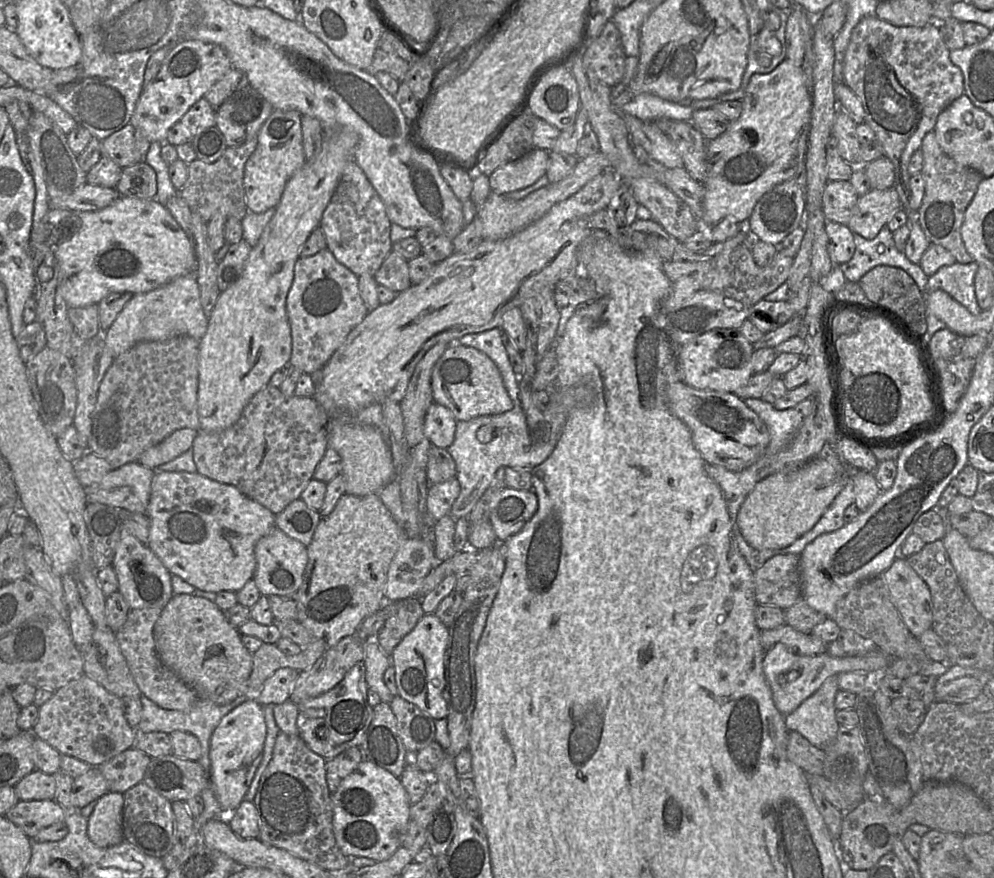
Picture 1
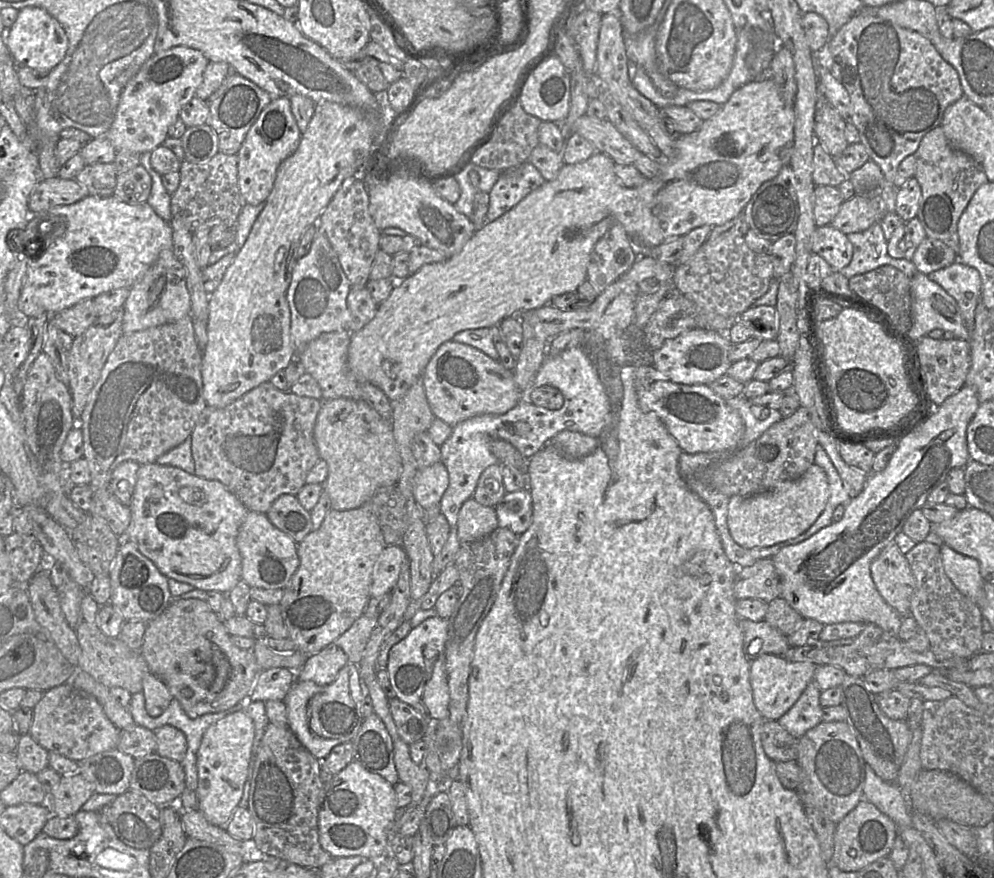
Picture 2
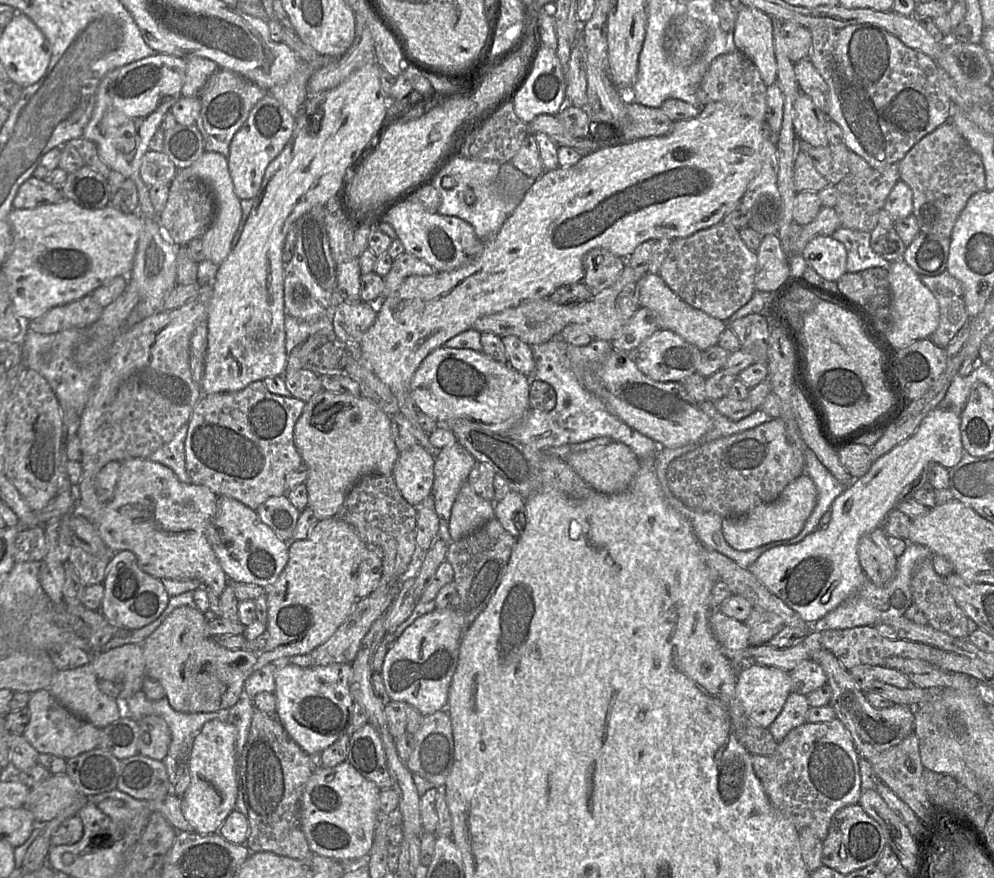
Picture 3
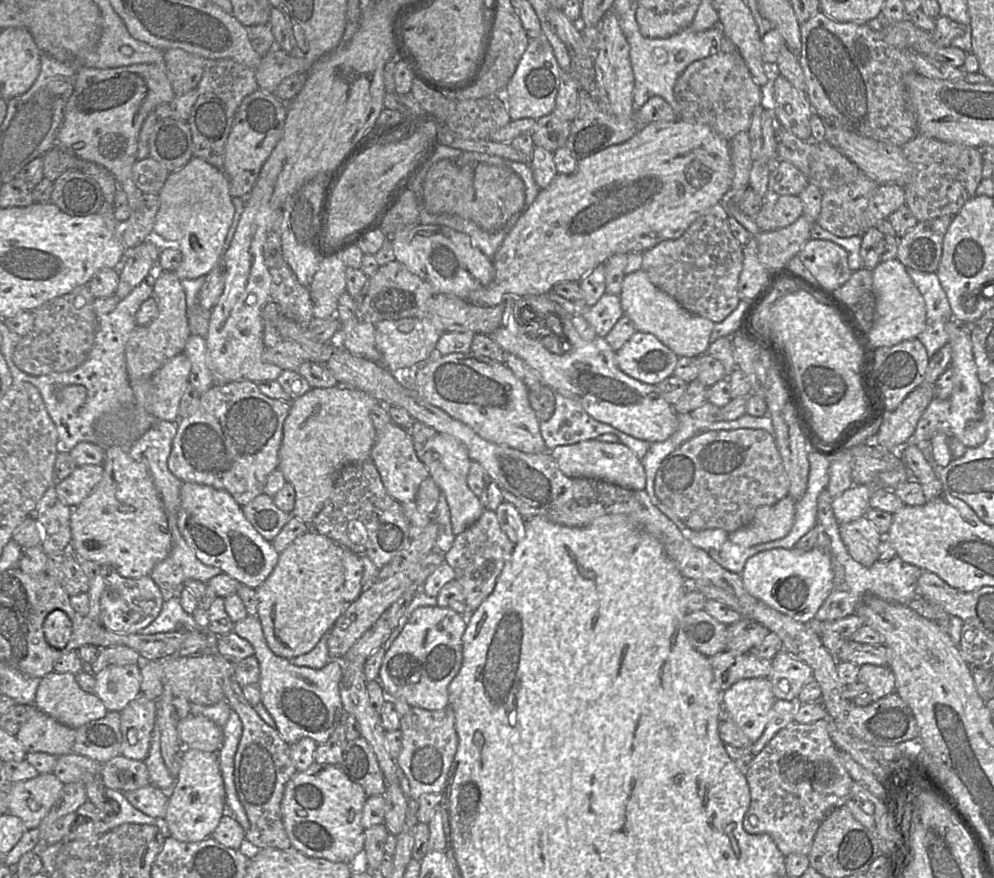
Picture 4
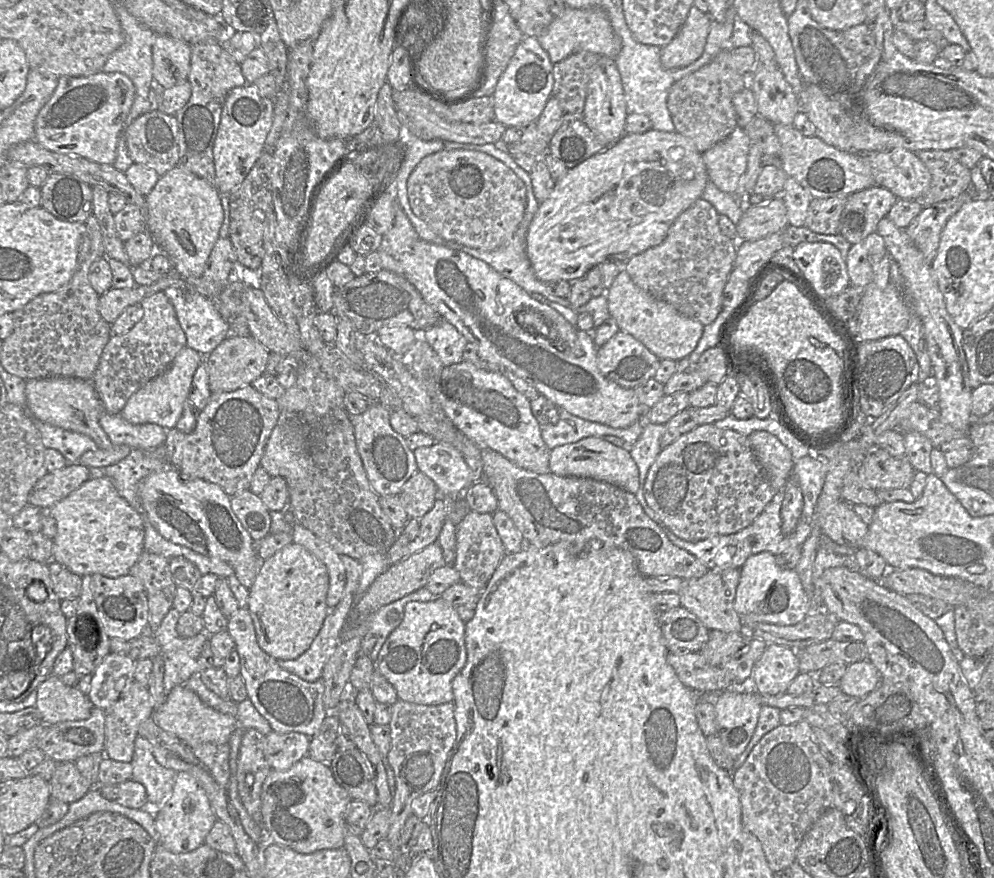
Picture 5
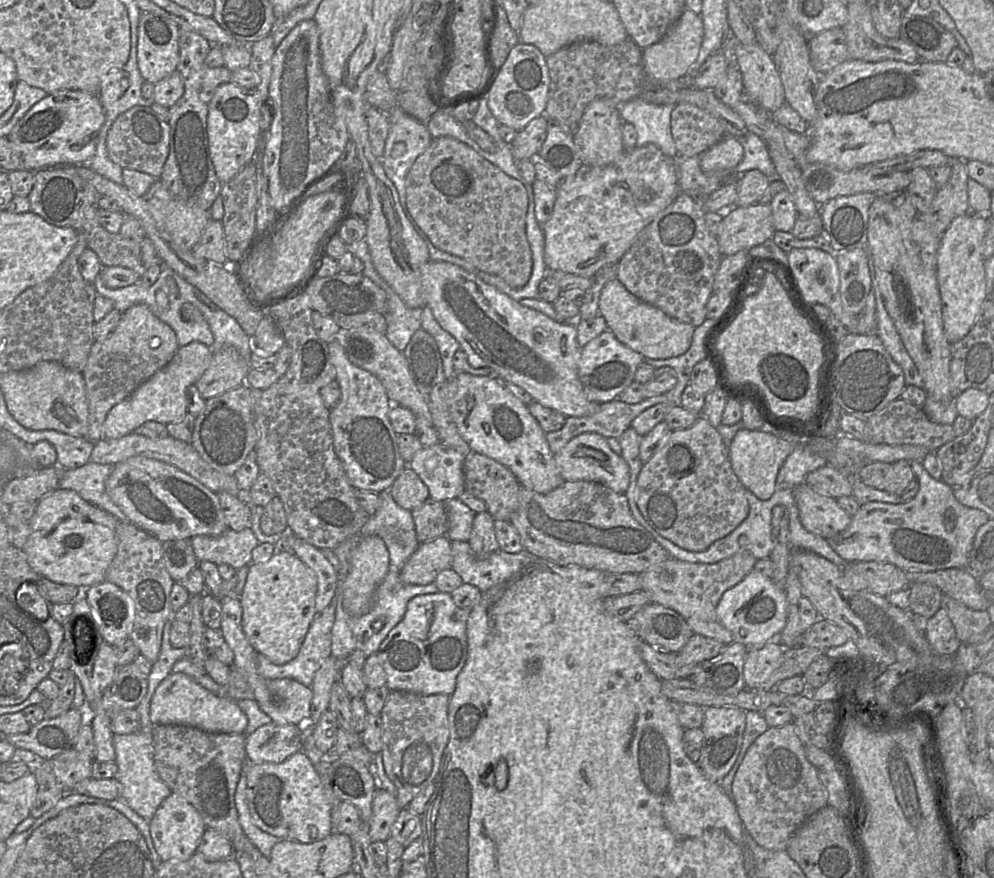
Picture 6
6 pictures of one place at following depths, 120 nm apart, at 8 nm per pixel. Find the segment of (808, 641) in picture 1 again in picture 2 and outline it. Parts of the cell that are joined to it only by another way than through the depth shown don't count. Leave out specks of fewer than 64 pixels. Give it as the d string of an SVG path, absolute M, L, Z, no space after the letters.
M739 619L739 626L743 634L743 652L750 662L764 654L782 656L791 647L787 636L764 620Z

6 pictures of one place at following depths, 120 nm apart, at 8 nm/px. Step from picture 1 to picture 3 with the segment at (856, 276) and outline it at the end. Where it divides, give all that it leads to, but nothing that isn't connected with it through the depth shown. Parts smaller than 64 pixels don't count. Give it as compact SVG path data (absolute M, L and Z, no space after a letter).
M839 228L831 235L834 239L842 242L847 250L846 272L859 272L872 267L888 268L891 262L877 254L870 247L870 232L858 231L853 229Z

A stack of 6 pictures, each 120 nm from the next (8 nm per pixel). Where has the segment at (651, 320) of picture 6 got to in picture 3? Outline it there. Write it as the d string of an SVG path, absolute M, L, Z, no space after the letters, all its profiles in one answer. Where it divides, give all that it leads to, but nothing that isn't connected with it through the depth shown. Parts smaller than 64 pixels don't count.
M649 273L640 278L638 292L640 307L649 308L652 311L655 322L660 329L675 332L701 351L717 345L720 335L727 327L723 320L713 317L685 302L669 288L659 274Z

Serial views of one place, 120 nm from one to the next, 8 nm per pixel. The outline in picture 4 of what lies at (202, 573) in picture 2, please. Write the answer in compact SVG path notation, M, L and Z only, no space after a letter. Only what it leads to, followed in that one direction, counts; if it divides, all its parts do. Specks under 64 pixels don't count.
M111 446L105 450L105 455L101 481L80 504L70 507L69 549L87 561L100 566L113 566L125 578L150 576L154 567L168 556L172 548L172 535L161 499L147 467L133 460L126 449Z

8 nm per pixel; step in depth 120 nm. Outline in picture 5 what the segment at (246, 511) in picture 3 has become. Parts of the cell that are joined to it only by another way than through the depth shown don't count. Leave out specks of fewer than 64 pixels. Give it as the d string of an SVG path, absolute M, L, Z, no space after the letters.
M172 468L145 477L139 485L139 498L146 521L163 538L228 563L238 581L247 589L252 587L263 560L255 550L255 541L234 514L230 496L219 485L187 479Z

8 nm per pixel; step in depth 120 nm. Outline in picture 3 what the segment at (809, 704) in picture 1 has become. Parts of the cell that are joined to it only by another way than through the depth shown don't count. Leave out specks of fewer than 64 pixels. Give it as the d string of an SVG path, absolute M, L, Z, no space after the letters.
M790 693L780 714L768 727L779 743L794 728L806 723L806 714L810 708L806 695Z

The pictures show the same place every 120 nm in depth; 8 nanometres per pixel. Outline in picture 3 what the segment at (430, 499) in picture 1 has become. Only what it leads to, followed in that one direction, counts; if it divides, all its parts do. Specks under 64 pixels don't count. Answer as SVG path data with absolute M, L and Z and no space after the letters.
M420 444L399 453L391 476L408 503L420 507L423 499L432 495L434 461L434 454Z

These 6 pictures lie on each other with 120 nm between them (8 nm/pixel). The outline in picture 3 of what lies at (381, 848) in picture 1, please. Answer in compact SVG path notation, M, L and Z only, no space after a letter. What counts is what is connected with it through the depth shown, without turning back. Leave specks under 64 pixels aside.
M348 761L331 768L315 769L302 795L300 815L301 828L313 854L336 862L367 855L374 845L379 823L381 791Z

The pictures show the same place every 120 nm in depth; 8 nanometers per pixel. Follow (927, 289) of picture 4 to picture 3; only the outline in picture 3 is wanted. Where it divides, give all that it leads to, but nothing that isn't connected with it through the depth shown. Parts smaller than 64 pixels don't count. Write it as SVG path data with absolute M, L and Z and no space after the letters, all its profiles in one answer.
M946 269L934 276L920 275L920 279L936 298L940 312L938 327L928 339L945 348L969 319L962 285Z

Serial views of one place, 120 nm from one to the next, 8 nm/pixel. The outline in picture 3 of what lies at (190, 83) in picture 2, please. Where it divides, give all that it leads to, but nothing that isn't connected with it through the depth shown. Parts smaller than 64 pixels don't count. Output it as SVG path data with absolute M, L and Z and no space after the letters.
M157 53L109 71L99 83L92 116L82 137L96 145L101 160L111 170L133 180L137 188L138 183L143 182L140 175L142 158L149 151L149 142L160 127L165 113L182 97L185 74L185 58Z

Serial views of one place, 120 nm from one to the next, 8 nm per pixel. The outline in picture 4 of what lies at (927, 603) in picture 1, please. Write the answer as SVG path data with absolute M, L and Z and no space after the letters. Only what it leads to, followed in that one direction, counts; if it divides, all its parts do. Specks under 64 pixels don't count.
M865 516L840 524L839 532L848 553L856 562L870 567L878 561L877 549L884 537Z

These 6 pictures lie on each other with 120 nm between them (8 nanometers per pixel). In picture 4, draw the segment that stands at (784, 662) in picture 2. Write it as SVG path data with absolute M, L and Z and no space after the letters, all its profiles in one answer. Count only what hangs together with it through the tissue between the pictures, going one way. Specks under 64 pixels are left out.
M748 678L734 683L721 696L722 708L752 741L764 732L776 698L768 678Z

